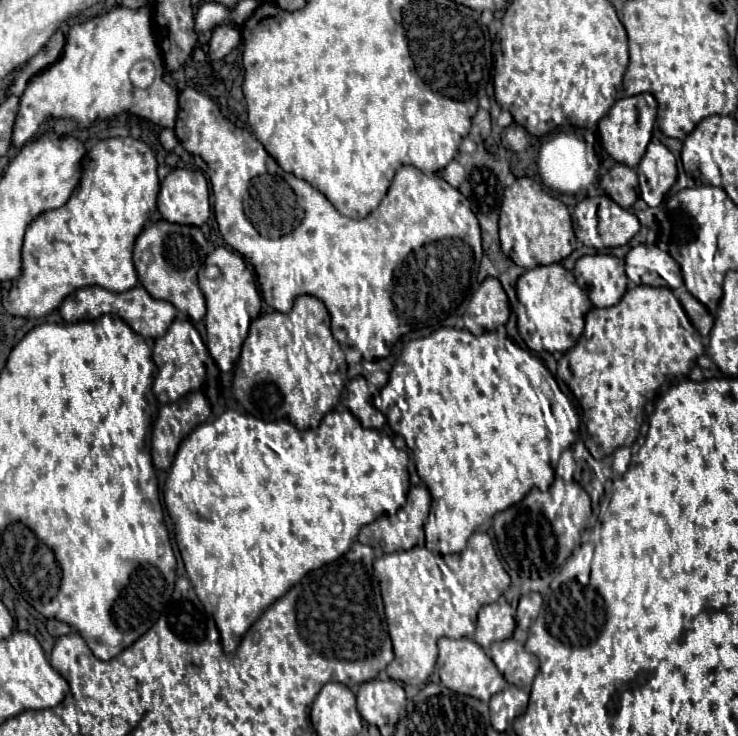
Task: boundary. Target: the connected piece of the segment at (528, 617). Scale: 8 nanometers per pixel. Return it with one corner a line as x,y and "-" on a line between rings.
539,593
524,595
518,603
518,615
516,623
520,629
528,629
530,623
535,620
542,608
543,599

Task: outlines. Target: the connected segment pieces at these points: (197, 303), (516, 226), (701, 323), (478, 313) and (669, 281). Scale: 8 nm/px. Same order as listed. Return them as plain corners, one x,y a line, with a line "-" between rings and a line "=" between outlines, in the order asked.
164,219
148,225
136,239
134,247
134,265
142,287
154,299
170,301
188,319
200,321
206,315
206,305
204,295
198,287
198,271
204,265
208,253
212,253
212,249
214,247
206,241
200,227
168,223
=
530,177
516,179
514,185
506,189
500,207
500,245
502,251
524,269
560,263
576,249
576,235
568,207
560,199
550,197
538,181
=
684,293
678,297
678,301
682,303
682,307
686,309
692,325
700,331
700,335
708,335
710,329
712,329
712,323
714,323
714,317
708,313
708,309
698,299
694,299
692,295
=
494,277
484,279
484,283
474,293
466,313
466,329
474,335
482,335
504,325
510,317
510,305
500,281
=
638,245
626,255
626,275
636,285
678,289
682,285
680,265
656,245

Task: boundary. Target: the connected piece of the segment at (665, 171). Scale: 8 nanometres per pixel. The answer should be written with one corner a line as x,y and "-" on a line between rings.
652,139
637,174
640,197
648,206
657,207
668,198
677,179
676,157
658,139

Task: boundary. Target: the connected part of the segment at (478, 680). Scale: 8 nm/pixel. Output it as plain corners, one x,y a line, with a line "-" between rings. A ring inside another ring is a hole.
442,637
442,639
438,639
438,651
440,651
440,655
438,655
436,669
438,669
442,685
446,685
448,689
462,693
462,695
476,697
480,701
488,701
494,693
500,693
506,687
502,673
498,673
492,659
484,653
484,649
476,641
472,641
468,637
462,637
462,639

